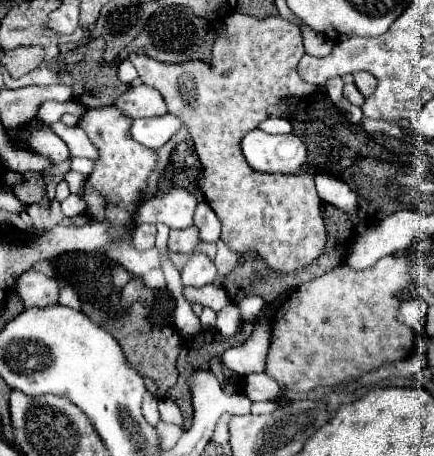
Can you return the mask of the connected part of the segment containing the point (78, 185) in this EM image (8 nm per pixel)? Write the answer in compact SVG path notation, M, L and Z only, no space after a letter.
M65 171L63 179L69 183L69 191L71 193L81 193L83 191L83 185L87 181L87 177L81 175L81 173L77 173L77 171Z

